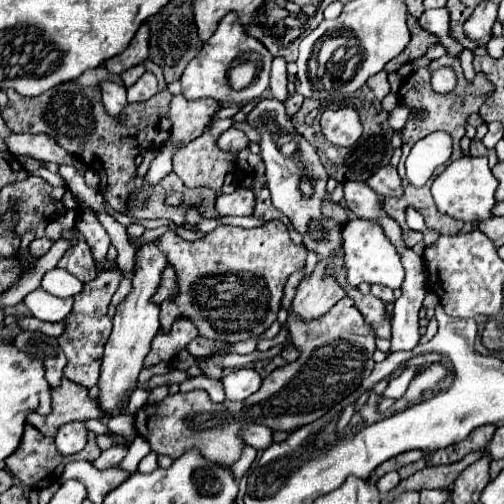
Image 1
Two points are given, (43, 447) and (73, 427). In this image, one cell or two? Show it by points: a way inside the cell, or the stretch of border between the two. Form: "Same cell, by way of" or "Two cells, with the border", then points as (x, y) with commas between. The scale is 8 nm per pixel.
Two cells, with the border (54, 437), (57, 449), (61, 452), (61, 455), (70, 455)

